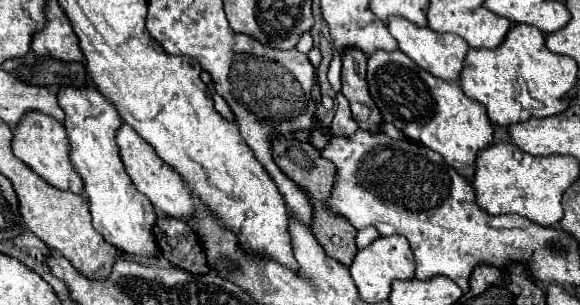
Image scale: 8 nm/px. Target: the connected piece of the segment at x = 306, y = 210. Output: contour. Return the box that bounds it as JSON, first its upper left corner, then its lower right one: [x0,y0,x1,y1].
[265,161,313,225]

